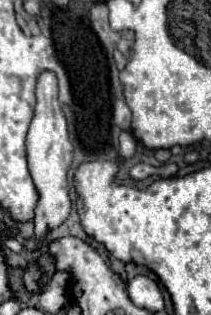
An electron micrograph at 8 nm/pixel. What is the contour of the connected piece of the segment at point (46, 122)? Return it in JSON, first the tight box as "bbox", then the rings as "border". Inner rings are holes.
{"bbox":[26,70,72,238],"border":[[[52,70],[40,72],[36,80],[36,110],[26,136],[26,152],[28,152],[28,168],[38,190],[38,204],[34,210],[36,238],[44,238],[44,234],[60,226],[70,214],[70,196],[66,170],[72,164],[72,142],[68,136],[66,116],[62,112],[62,104],[58,102],[58,78]]]}

